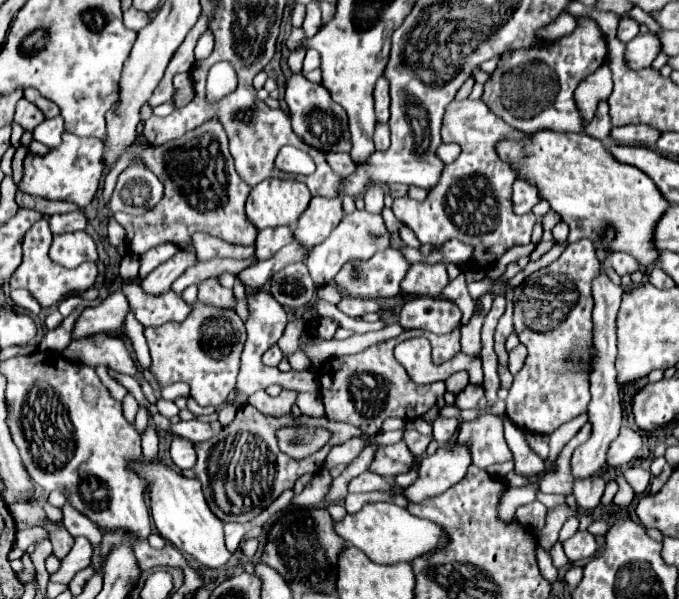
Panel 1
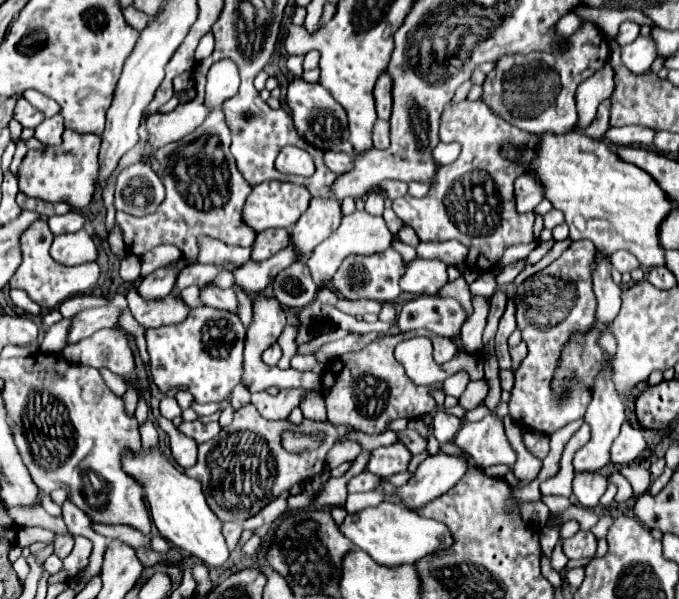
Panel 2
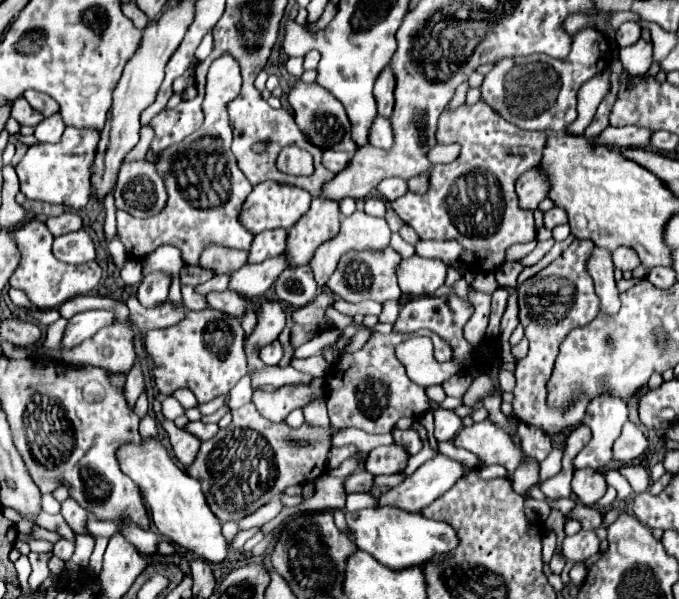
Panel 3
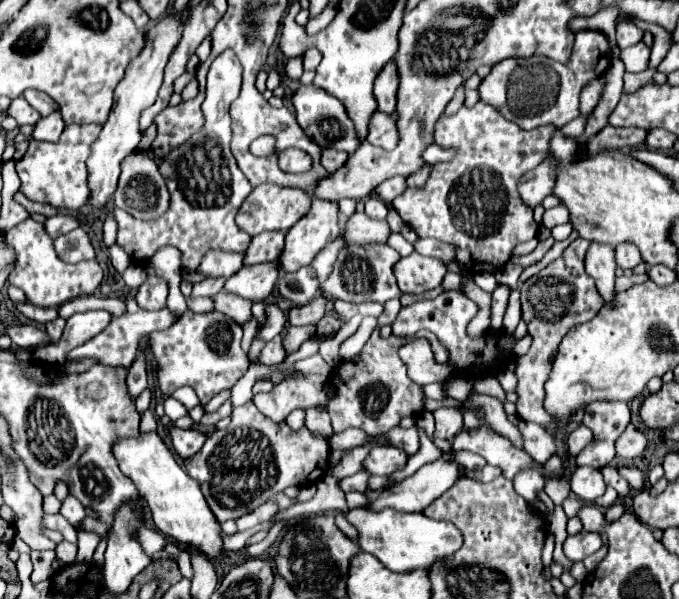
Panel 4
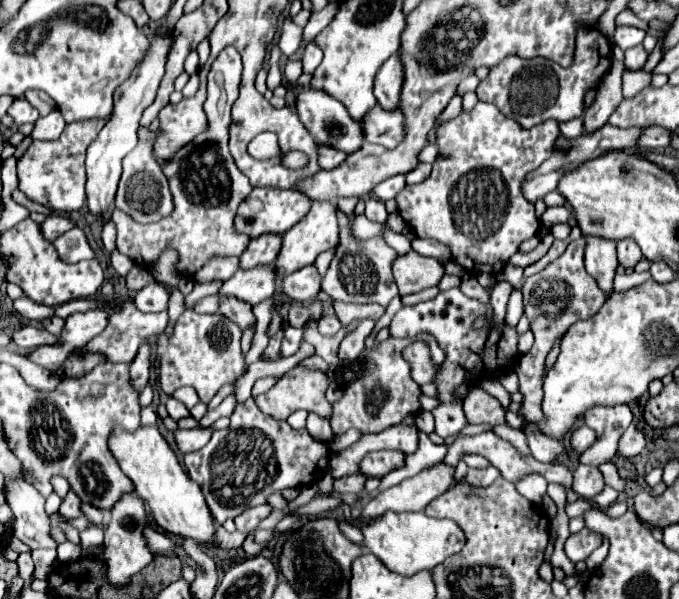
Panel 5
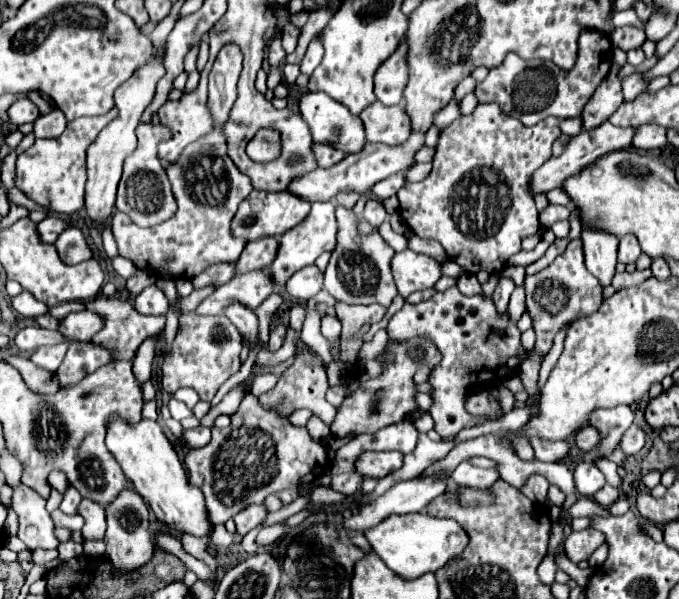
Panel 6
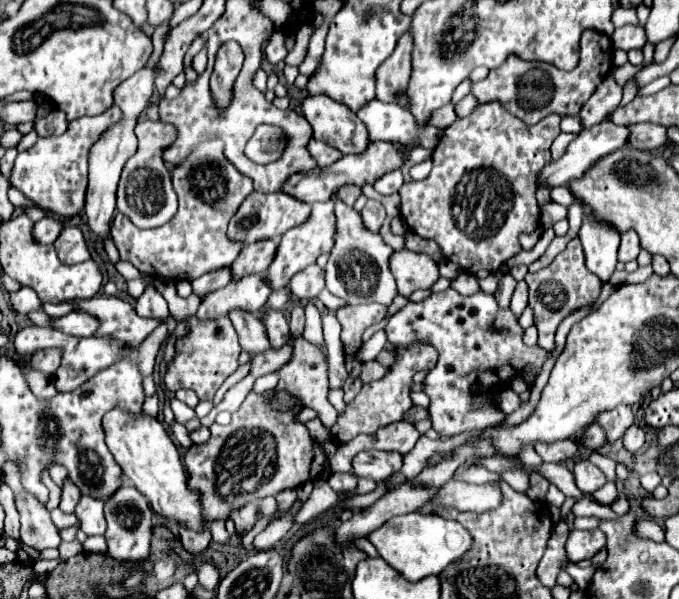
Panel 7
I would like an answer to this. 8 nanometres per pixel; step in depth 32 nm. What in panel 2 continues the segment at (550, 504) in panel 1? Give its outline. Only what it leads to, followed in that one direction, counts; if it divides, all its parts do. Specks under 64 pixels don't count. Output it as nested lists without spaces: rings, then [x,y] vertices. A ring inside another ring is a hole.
[[[542,496],[542,502],[546,502],[552,512],[564,512],[564,510],[568,510],[572,506],[570,500],[562,498],[562,496]]]

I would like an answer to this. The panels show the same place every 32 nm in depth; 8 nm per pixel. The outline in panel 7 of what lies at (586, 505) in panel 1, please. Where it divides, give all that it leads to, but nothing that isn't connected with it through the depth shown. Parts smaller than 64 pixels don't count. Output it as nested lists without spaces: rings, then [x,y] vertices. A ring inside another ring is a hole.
[[[580,460],[574,466],[574,478],[576,478],[576,486],[584,494],[592,494],[594,490],[606,484],[606,476],[590,460]]]

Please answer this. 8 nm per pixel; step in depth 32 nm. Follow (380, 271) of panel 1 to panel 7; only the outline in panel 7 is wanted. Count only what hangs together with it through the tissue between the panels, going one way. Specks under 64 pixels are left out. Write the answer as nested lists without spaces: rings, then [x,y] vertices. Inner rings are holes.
[[[340,198],[334,200],[334,214],[336,214],[336,232],[334,232],[334,246],[330,250],[330,258],[326,264],[326,288],[348,300],[348,304],[370,304],[380,302],[390,306],[394,296],[398,294],[394,276],[388,268],[388,258],[392,248],[382,240],[380,234],[372,234],[364,228],[360,214],[344,204]]]

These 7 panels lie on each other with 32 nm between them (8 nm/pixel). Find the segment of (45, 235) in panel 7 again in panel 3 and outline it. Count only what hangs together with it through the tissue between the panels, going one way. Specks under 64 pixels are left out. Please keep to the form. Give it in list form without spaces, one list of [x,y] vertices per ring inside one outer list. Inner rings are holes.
[[[64,212],[60,216],[48,218],[46,220],[46,226],[48,226],[48,230],[50,230],[52,236],[60,236],[60,234],[68,234],[68,232],[80,230],[82,228],[82,220],[74,212]]]

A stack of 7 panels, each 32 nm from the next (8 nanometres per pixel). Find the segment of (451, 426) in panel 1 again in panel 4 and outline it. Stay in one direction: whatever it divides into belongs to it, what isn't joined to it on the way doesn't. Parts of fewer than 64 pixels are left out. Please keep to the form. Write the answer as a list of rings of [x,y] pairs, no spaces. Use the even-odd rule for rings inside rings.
[[[442,406],[442,408],[434,410],[434,418],[436,418],[434,434],[448,442],[464,428],[464,418],[462,418],[460,406]]]

